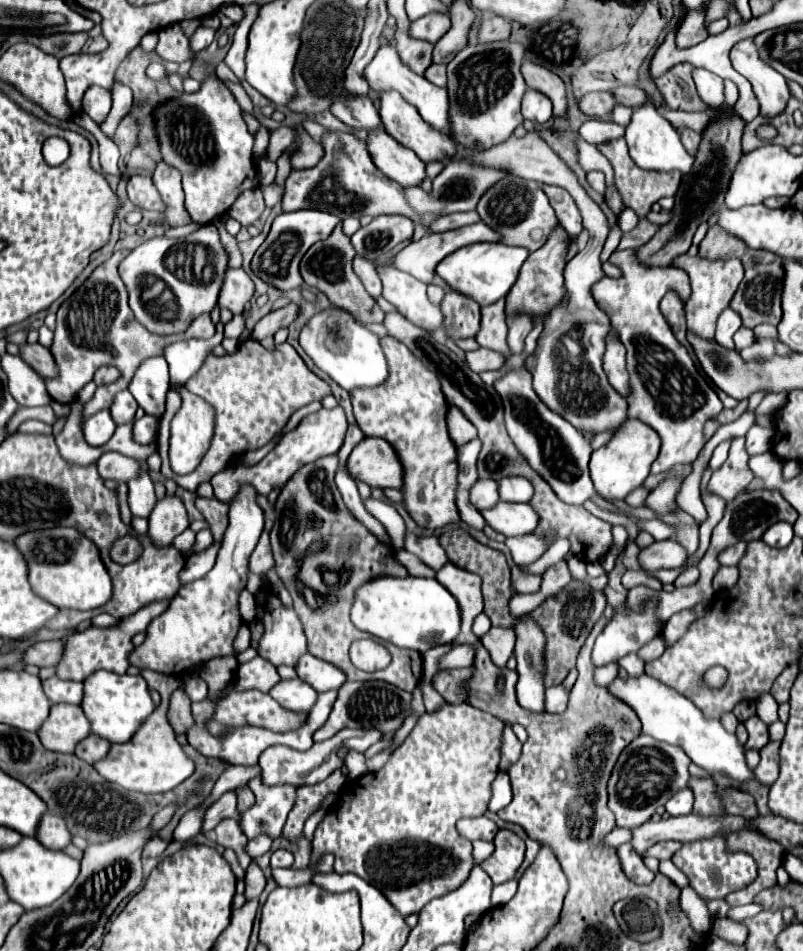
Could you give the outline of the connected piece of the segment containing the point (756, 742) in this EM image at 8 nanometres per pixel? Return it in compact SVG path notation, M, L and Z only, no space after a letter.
M754 715L754 717L750 717L748 721L744 721L744 725L746 725L746 729L748 729L748 741L746 741L746 749L762 749L764 745L766 745L766 741L770 739L768 737L768 725L764 723L764 721L760 721L760 717L758 715Z

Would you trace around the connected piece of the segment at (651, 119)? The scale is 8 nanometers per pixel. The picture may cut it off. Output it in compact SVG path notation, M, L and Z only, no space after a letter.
M642 105L634 111L630 125L626 127L626 141L630 147L630 157L634 163L642 169L652 171L682 171L688 173L688 169L694 163L694 157L684 149L678 131L658 113L654 105Z

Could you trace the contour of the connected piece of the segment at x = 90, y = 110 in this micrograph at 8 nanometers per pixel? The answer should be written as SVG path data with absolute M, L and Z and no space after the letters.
M90 87L82 99L82 111L86 115L90 115L96 123L104 121L104 117L110 111L110 105L112 105L110 91L106 91L102 87Z

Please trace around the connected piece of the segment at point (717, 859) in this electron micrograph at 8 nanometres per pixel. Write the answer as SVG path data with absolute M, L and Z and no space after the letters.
M724 833L698 839L698 841L690 841L690 843L682 843L682 847L674 853L672 863L688 877L690 887L700 895L702 901L726 899L728 893L736 889L744 889L758 875L758 865L754 857L746 851L730 851Z

